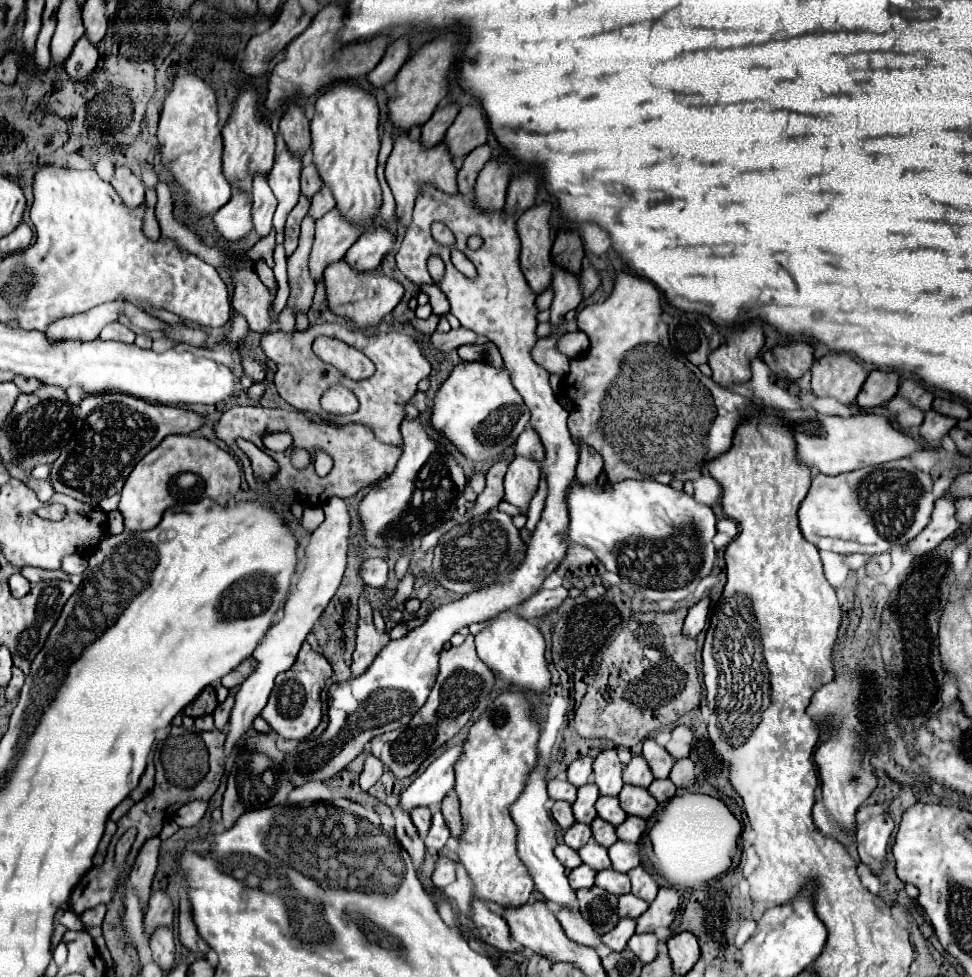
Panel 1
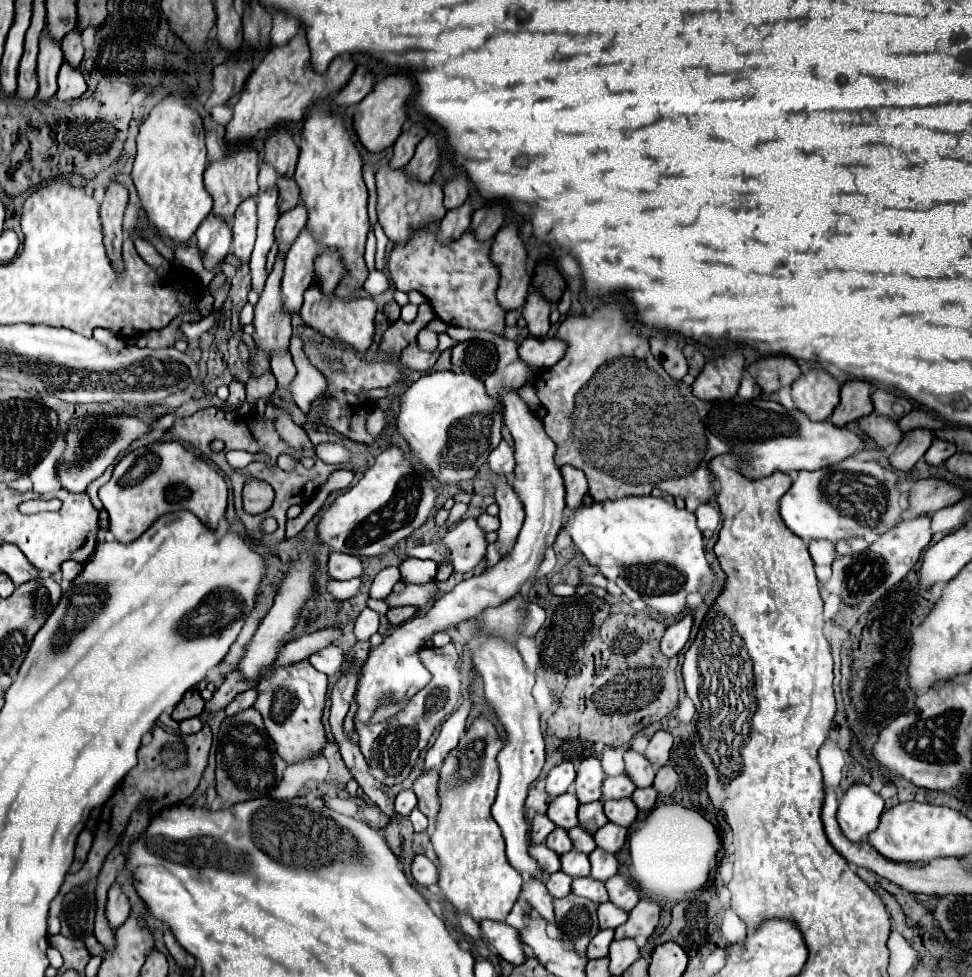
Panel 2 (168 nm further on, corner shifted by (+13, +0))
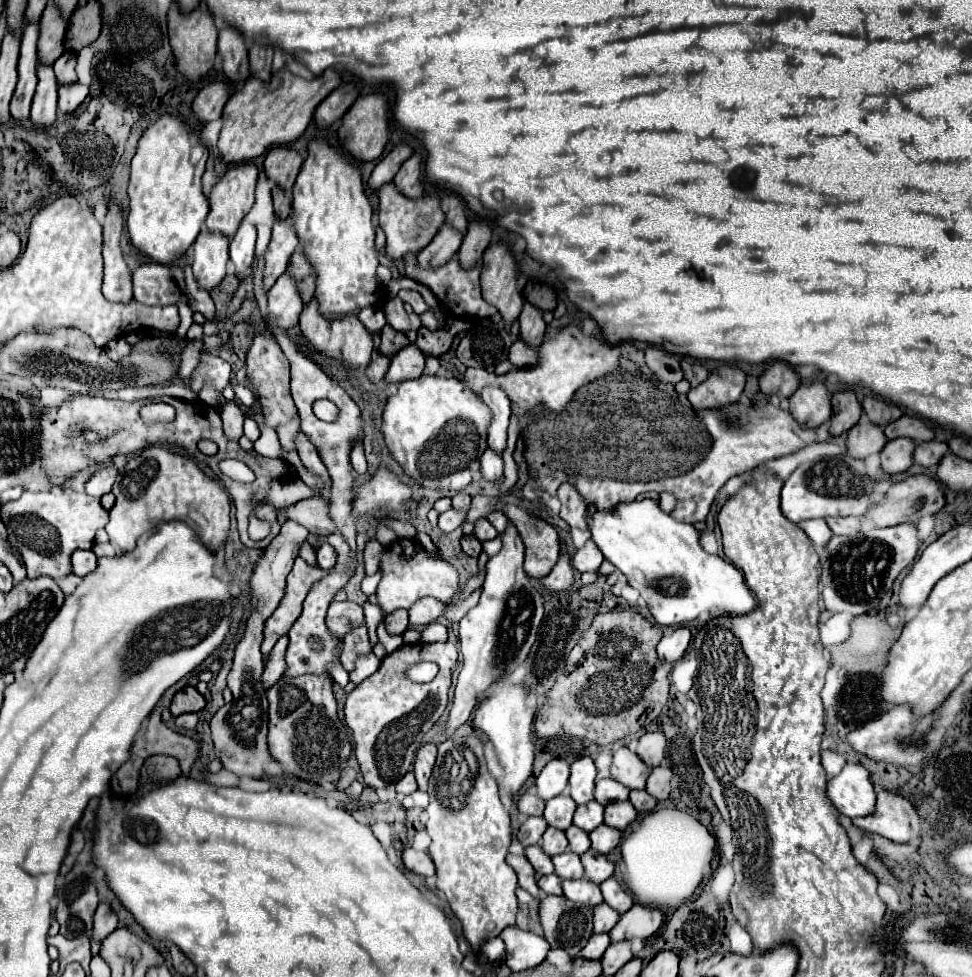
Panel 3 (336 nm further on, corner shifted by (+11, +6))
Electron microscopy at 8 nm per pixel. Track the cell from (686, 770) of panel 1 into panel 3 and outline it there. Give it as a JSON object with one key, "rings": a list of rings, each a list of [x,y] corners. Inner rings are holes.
{"rings":[[[657,766],[651,770],[651,776],[647,780],[647,792],[653,794],[657,800],[665,800],[671,792],[671,768],[669,766]]]}

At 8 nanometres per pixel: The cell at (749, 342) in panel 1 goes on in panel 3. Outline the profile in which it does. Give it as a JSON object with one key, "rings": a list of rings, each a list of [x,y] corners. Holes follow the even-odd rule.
{"rings":[[[723,364],[715,368],[705,382],[691,388],[687,398],[695,410],[701,408],[721,408],[725,404],[737,402],[745,386],[745,372],[741,368]]]}

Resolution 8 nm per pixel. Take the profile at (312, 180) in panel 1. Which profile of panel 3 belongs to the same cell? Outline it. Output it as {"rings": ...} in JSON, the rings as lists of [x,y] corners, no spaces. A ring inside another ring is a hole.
{"rings":[[[281,186],[273,188],[273,204],[275,204],[277,218],[289,218],[291,216],[291,198],[285,196]]]}

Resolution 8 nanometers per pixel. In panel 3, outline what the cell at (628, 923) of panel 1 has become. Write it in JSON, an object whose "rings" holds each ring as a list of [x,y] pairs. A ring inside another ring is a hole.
{"rings":[[[593,934],[589,938],[589,942],[587,942],[587,946],[581,950],[581,954],[583,954],[583,958],[599,960],[605,954],[605,950],[607,950],[609,944],[611,944],[611,940],[609,940],[607,934]]]}

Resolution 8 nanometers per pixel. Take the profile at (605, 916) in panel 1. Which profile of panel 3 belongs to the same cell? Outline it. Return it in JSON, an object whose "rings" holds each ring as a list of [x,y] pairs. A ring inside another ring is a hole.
{"rings":[[[545,896],[539,916],[543,936],[551,948],[557,944],[569,956],[577,956],[593,934],[593,908],[581,906],[581,902],[569,902],[565,896]]]}

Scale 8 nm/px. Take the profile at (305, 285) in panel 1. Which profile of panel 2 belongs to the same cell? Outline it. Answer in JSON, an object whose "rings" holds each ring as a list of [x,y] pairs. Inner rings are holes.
{"rings":[[[279,256],[275,262],[273,272],[267,278],[265,290],[255,304],[255,318],[253,318],[253,340],[259,350],[267,356],[275,350],[287,350],[291,338],[291,316],[283,312],[283,302],[279,296],[279,280],[283,272],[285,256]]]}

